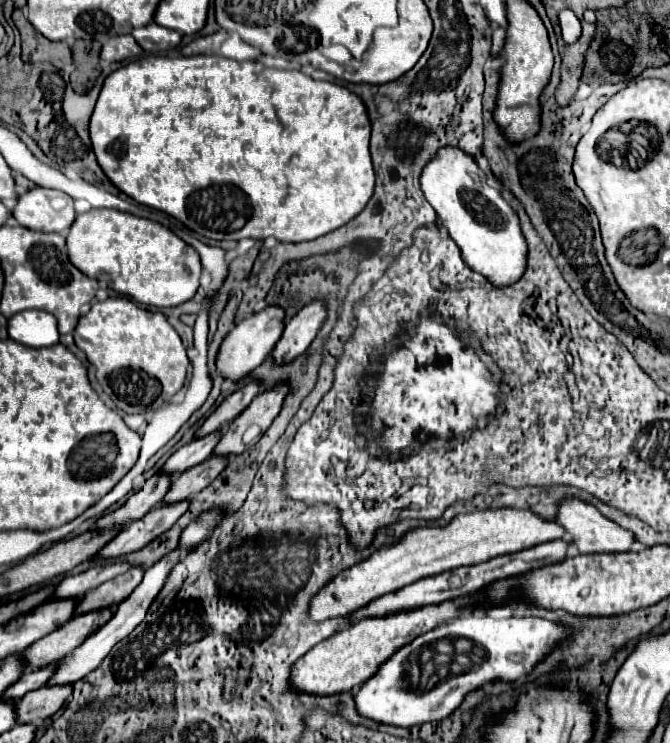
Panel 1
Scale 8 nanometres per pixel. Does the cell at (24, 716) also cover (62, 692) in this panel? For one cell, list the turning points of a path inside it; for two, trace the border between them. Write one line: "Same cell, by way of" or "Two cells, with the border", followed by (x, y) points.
Same cell, by way of (41, 712)

